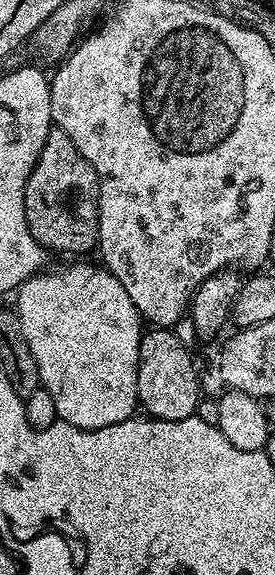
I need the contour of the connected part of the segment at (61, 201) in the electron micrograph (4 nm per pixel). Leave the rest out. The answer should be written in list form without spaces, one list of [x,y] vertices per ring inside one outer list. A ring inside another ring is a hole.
[[[57,127],[51,128],[48,139],[44,139],[44,147],[40,151],[40,159],[36,159],[36,167],[32,167],[32,175],[28,175],[28,183],[24,191],[24,211],[26,212],[26,222],[28,231],[47,251],[55,249],[58,253],[78,253],[74,255],[86,255],[89,249],[93,250],[98,243],[98,176],[76,151],[76,143],[64,135]]]

